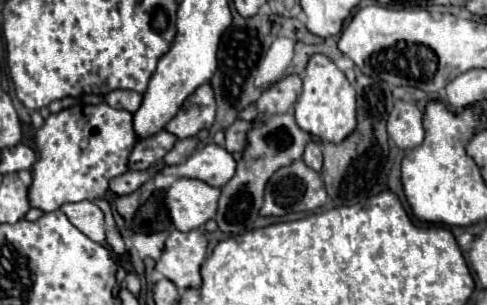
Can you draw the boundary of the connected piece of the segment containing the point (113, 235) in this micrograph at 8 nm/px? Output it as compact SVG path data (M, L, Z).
M96 199L95 203L105 215L106 241L108 245L114 254L124 254L126 252L125 244L120 232L116 227L109 203L105 199Z

